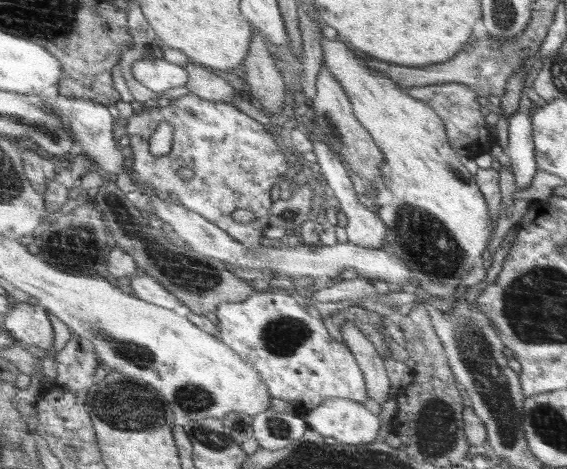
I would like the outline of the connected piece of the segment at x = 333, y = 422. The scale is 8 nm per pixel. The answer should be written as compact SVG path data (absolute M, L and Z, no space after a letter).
M343 397L327 398L321 405L311 410L301 413L304 422L313 430L318 431L324 437L333 437L341 443L347 445L357 445L357 443L371 443L377 439L381 420L367 410L362 403L351 401Z

